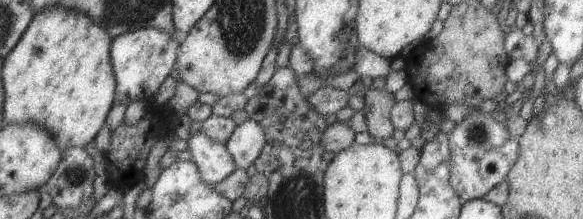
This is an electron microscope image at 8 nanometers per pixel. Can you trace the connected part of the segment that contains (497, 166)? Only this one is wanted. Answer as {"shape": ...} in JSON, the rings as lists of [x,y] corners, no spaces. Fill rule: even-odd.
{"shape":[[[473,108],[465,119],[457,121],[448,133],[450,157],[448,162],[448,179],[450,187],[457,193],[461,202],[483,198],[487,191],[506,179],[511,165],[517,161],[519,143],[517,135],[511,135],[504,121],[497,122],[490,113]]]}

